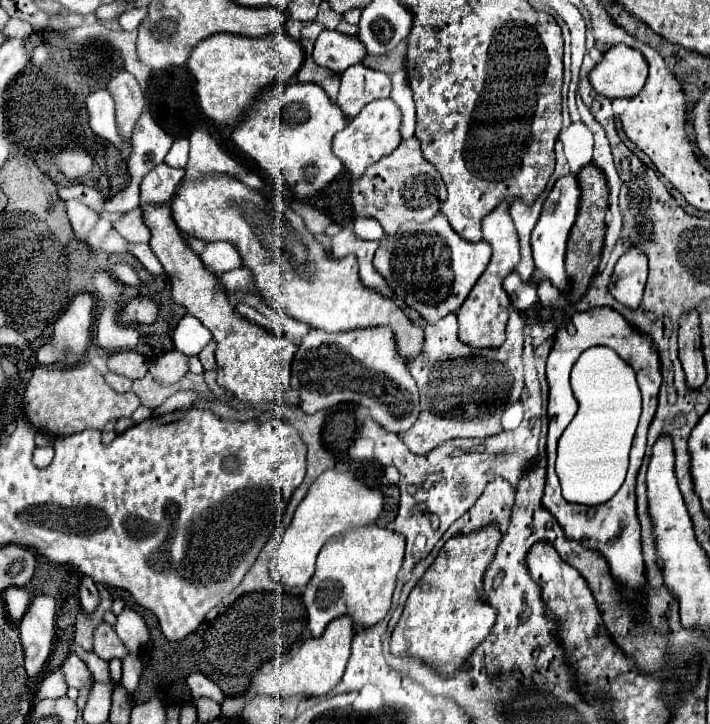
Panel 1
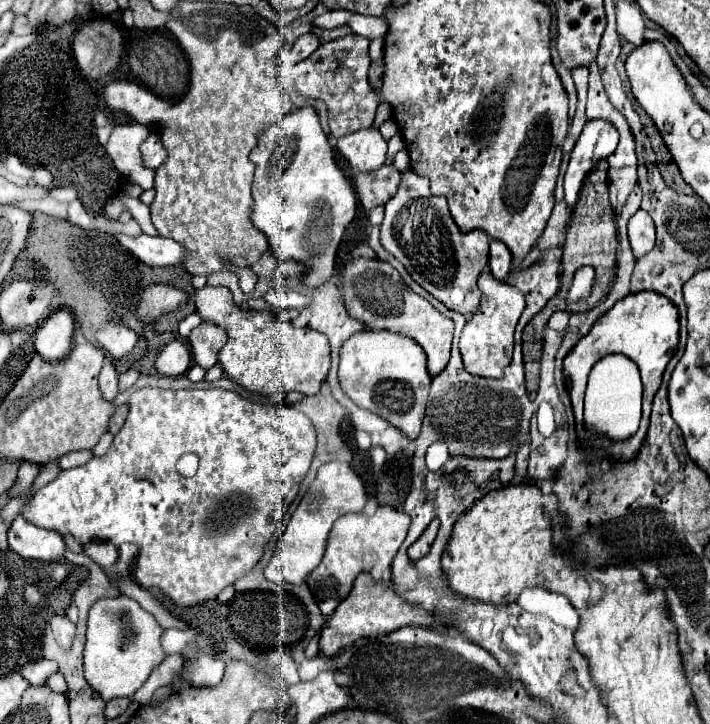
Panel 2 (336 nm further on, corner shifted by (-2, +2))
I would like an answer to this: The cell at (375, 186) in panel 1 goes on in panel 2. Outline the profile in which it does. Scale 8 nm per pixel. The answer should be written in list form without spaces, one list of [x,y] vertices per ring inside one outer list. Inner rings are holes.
[[[382,165],[378,171],[358,173],[354,177],[356,195],[364,211],[370,211],[378,205],[386,205],[390,197],[396,195],[400,185],[400,171],[394,165]]]

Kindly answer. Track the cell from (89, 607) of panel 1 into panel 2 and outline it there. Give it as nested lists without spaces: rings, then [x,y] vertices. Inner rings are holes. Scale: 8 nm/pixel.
[[[22,513],[12,519],[8,529],[8,545],[12,551],[26,559],[58,561],[64,555],[64,539],[58,533],[40,529],[30,521],[24,521]]]

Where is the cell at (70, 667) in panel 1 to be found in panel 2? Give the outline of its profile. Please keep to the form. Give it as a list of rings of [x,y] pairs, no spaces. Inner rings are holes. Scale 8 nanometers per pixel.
[[[58,615],[52,617],[50,623],[52,623],[52,631],[54,631],[58,643],[60,643],[64,649],[68,649],[68,647],[72,645],[72,639],[74,639],[76,625],[74,625],[68,617],[58,617]]]

